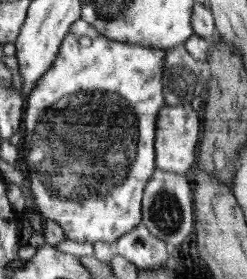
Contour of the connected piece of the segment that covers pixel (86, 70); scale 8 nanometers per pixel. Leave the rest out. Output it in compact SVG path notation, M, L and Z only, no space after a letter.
M76 20L72 24L71 31L60 47L59 55L56 56L55 63L44 77L36 83L35 88L28 94L25 103L27 110L24 111L23 139L20 142L23 172L29 182L28 187L33 194L35 202L34 209L41 214L43 221L55 220L62 230L67 234L67 238L77 243L92 244L96 241L104 241L114 244L122 235L134 231L142 222L143 191L147 186L151 176L155 172L155 137L156 122L160 109L165 106L166 96L164 96L164 59L167 50L154 50L154 47L136 46L136 44L124 44L124 42L112 42L106 36L98 32L94 26L84 20Z

